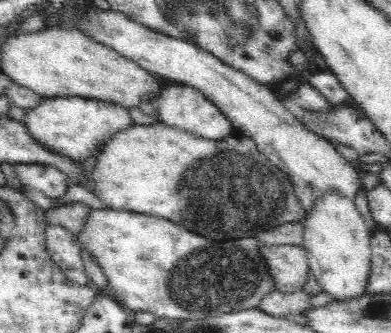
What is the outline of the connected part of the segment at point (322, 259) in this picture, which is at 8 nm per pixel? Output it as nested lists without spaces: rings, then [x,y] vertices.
[[[329,189],[319,195],[302,220],[304,235],[302,247],[306,250],[309,268],[321,290],[333,295],[334,302],[349,302],[365,294],[370,271],[369,227],[353,198]]]

